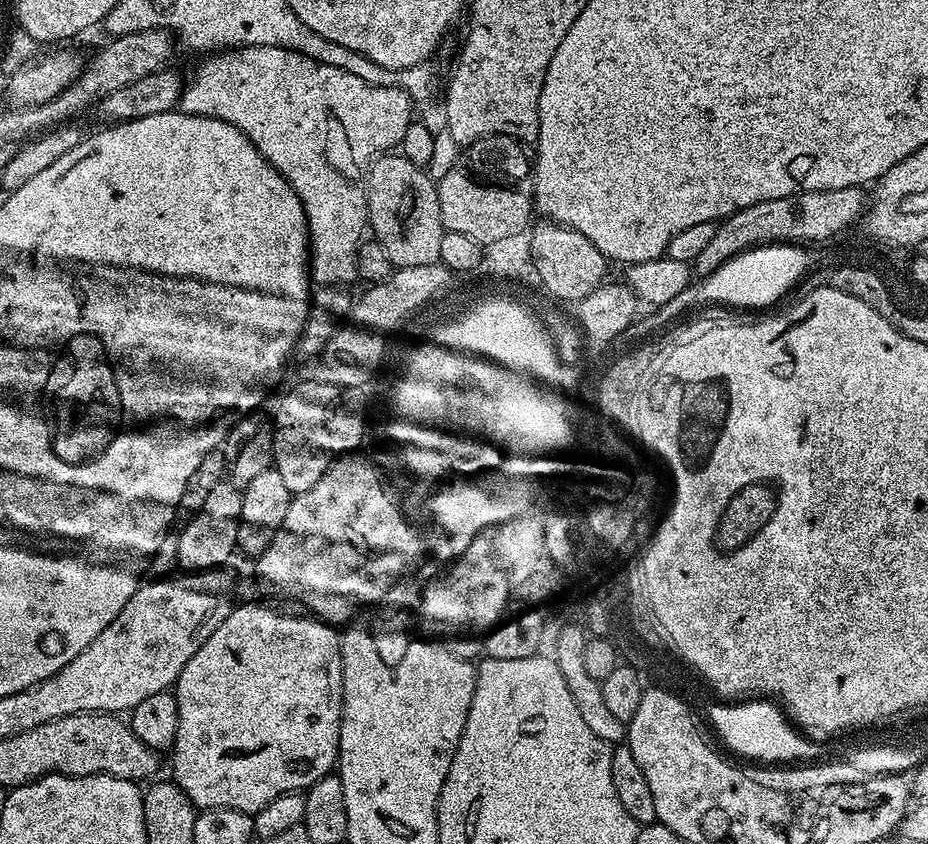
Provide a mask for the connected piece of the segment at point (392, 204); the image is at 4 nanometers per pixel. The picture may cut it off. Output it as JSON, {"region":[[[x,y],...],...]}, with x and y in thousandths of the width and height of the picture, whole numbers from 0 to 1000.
{"region":[[[434,182],[406,185],[394,200],[392,233],[397,241],[397,270],[426,319],[474,309],[480,273],[470,220],[471,214],[458,200],[446,197]]]}

